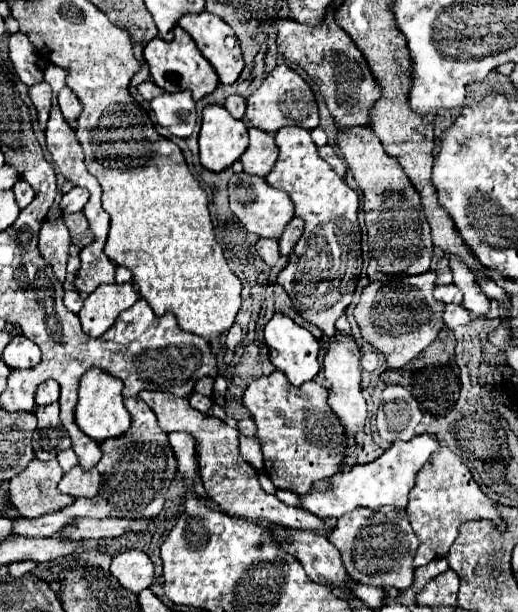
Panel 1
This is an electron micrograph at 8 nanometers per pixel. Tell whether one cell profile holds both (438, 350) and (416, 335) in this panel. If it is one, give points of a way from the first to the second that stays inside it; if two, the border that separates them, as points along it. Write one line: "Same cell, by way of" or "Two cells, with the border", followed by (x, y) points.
Two cells, with the border (388, 368), (400, 369), (406, 367), (407, 363), (410, 363), (425, 347), (428, 347), (435, 341), (443, 328)

